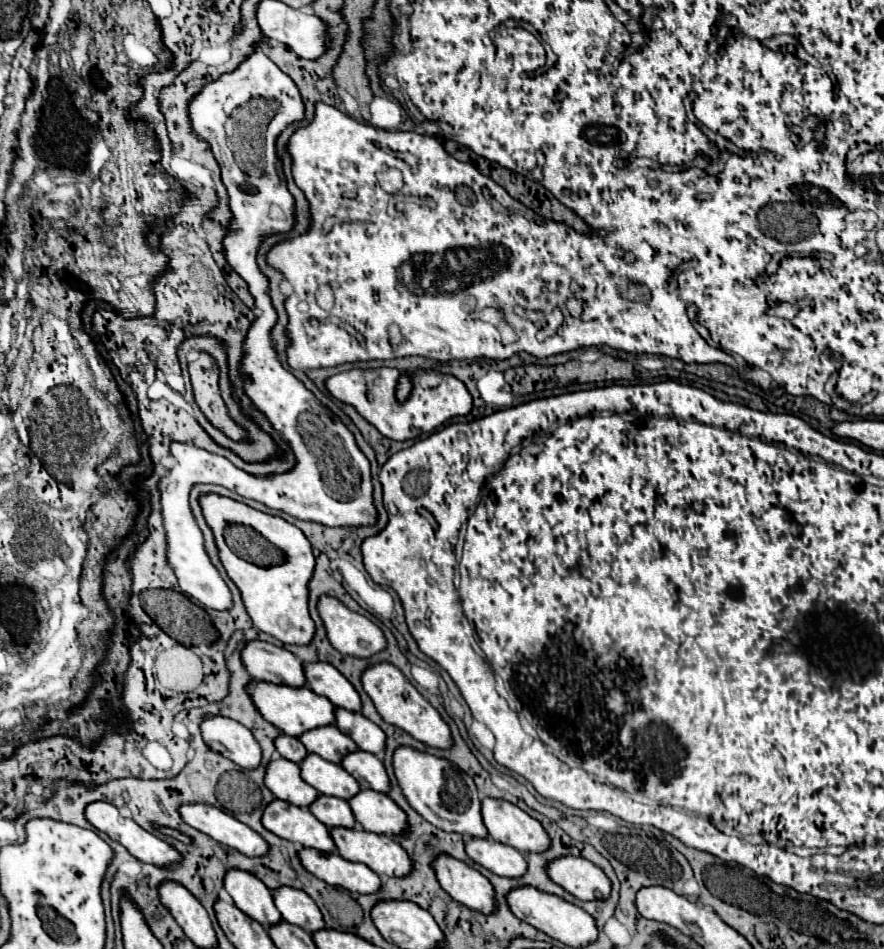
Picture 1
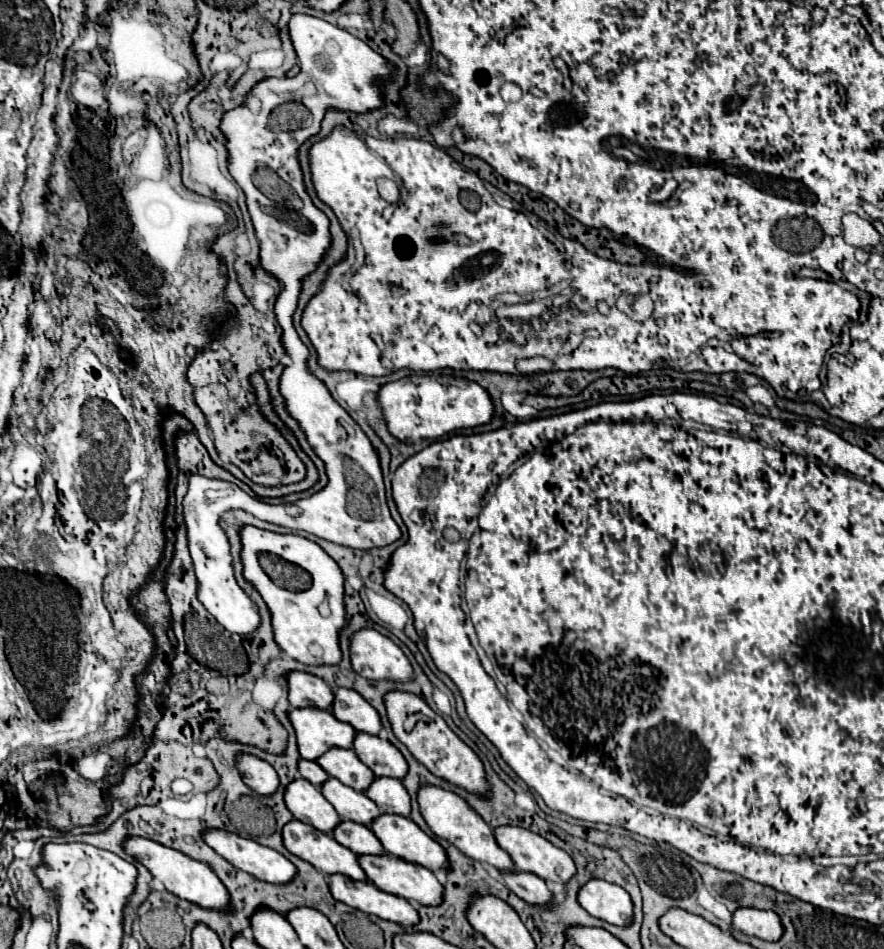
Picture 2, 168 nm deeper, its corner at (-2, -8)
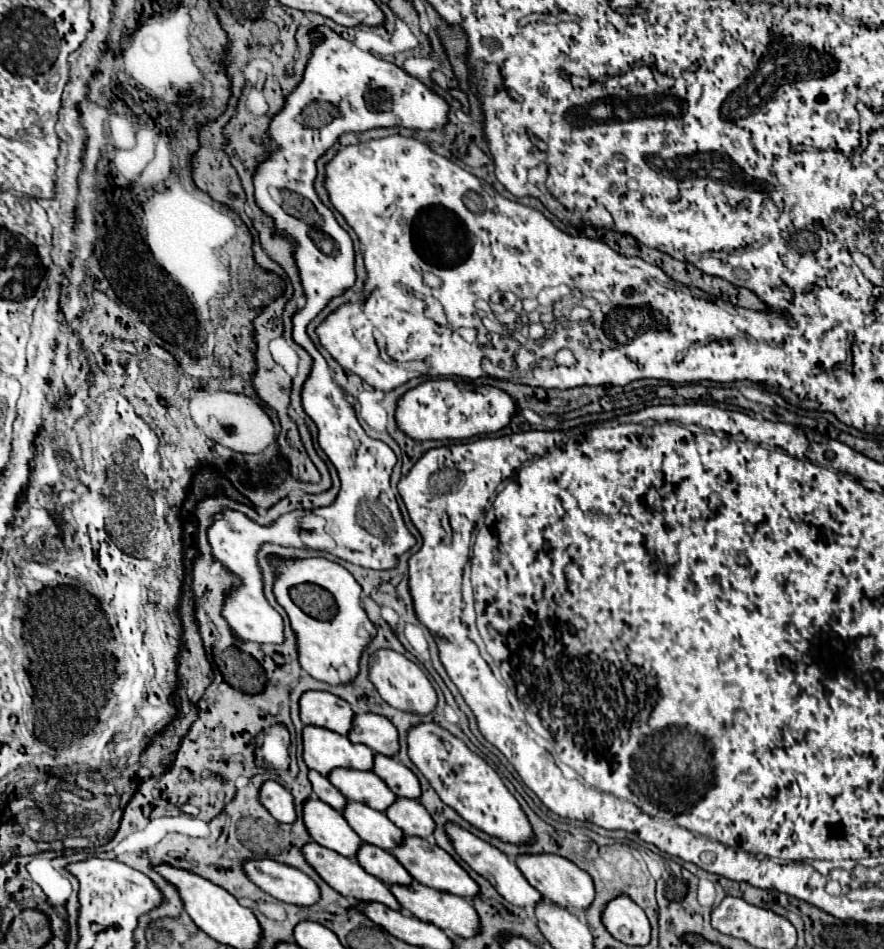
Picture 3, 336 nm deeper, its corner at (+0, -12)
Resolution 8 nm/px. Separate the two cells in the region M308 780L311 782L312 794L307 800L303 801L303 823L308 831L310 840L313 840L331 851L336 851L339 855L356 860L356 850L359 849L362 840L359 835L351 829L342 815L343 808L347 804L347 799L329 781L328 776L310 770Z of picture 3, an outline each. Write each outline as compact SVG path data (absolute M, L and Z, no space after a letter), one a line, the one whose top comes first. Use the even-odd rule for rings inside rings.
M310 770L308 775L308 780L311 782L312 794L316 798L321 799L323 803L331 805L333 809L342 812L345 804L347 804L347 799L329 781L328 776L323 776L314 770Z
M313 795L303 801L302 819L310 840L339 855L356 860L356 850L362 840L347 824L342 812Z

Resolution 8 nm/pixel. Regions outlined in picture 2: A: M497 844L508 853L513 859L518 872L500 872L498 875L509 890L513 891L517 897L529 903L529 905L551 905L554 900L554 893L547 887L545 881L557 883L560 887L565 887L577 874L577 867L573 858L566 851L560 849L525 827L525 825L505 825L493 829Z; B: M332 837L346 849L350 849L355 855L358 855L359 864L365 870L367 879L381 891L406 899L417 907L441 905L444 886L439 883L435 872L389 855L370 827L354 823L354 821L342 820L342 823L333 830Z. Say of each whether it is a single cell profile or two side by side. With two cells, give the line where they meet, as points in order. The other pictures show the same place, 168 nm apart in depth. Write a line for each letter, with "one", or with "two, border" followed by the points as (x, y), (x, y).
A: two, border (518, 871), (523, 870), (536, 874), (544, 881)
B: two, border (388, 854), (373, 855), (358, 857)

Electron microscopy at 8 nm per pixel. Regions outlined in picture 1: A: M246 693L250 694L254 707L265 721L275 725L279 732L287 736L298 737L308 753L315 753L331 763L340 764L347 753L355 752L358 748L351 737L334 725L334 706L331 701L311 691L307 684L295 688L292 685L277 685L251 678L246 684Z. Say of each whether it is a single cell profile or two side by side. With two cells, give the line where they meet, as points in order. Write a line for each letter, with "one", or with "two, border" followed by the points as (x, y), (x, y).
A: two, border (333, 724), (324, 724), (320, 727), (311, 728), (298, 737)

